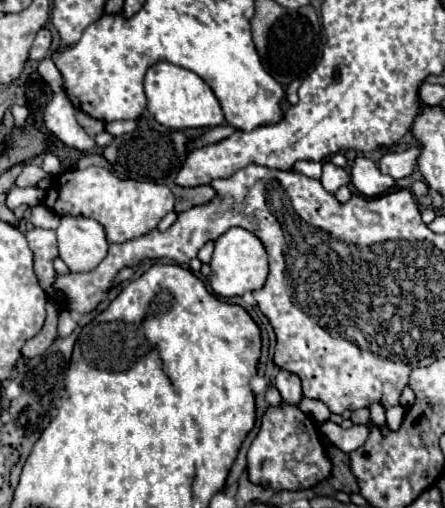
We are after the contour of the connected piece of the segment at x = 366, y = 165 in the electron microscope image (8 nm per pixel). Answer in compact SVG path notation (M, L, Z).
M357 158L351 166L351 182L365 198L377 198L395 186L391 176L379 172L379 168L369 158Z

